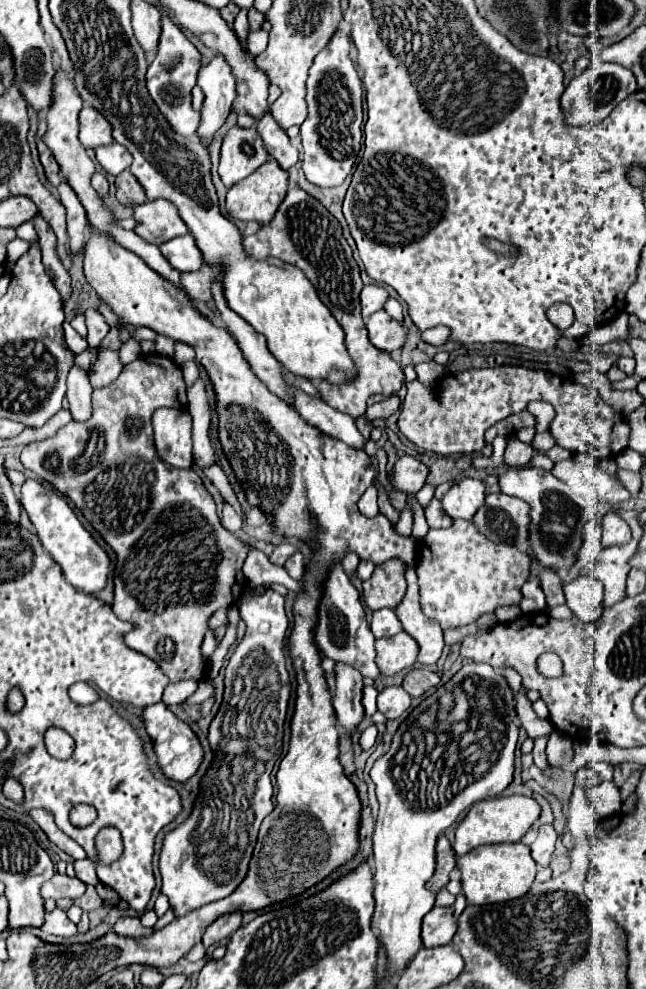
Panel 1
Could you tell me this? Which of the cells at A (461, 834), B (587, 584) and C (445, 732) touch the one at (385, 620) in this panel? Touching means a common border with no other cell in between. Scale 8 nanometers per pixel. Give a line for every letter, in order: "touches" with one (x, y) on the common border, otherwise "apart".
A: apart
B: apart
C: apart

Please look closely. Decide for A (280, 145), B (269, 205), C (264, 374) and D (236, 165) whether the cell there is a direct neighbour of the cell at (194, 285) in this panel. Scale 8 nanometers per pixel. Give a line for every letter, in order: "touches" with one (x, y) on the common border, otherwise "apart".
A: apart
B: apart
C: touches (211, 282)
D: apart

